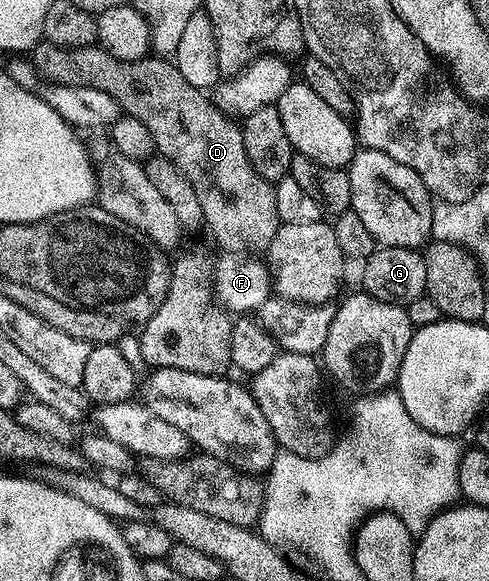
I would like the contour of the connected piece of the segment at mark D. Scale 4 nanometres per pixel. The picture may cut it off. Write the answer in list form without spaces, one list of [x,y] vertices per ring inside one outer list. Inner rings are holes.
[[[39,43],[31,50],[33,68],[43,81],[50,85],[85,87],[104,91],[115,99],[118,110],[124,116],[139,119],[151,133],[153,148],[162,157],[172,161],[176,169],[191,183],[195,199],[199,199],[200,220],[205,221],[215,244],[222,254],[261,255],[268,250],[271,239],[275,239],[278,227],[277,208],[273,195],[274,186],[263,180],[251,167],[247,151],[243,147],[240,128],[220,109],[207,100],[202,90],[185,84],[172,60],[161,55],[142,57],[139,61],[120,61],[100,47],[88,45],[82,49],[59,49],[48,43]]]

